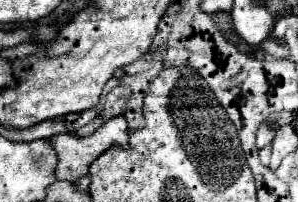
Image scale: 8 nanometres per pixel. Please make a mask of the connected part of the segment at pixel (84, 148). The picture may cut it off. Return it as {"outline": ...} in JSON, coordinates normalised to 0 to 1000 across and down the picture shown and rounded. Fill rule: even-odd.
{"outline":[[[386,574],[292,683],[258,683],[252,663],[198,663],[164,693],[185,713],[198,772],[191,891],[258,901],[299,861],[299,822],[352,743],[433,713],[433,624],[413,574]]]}

